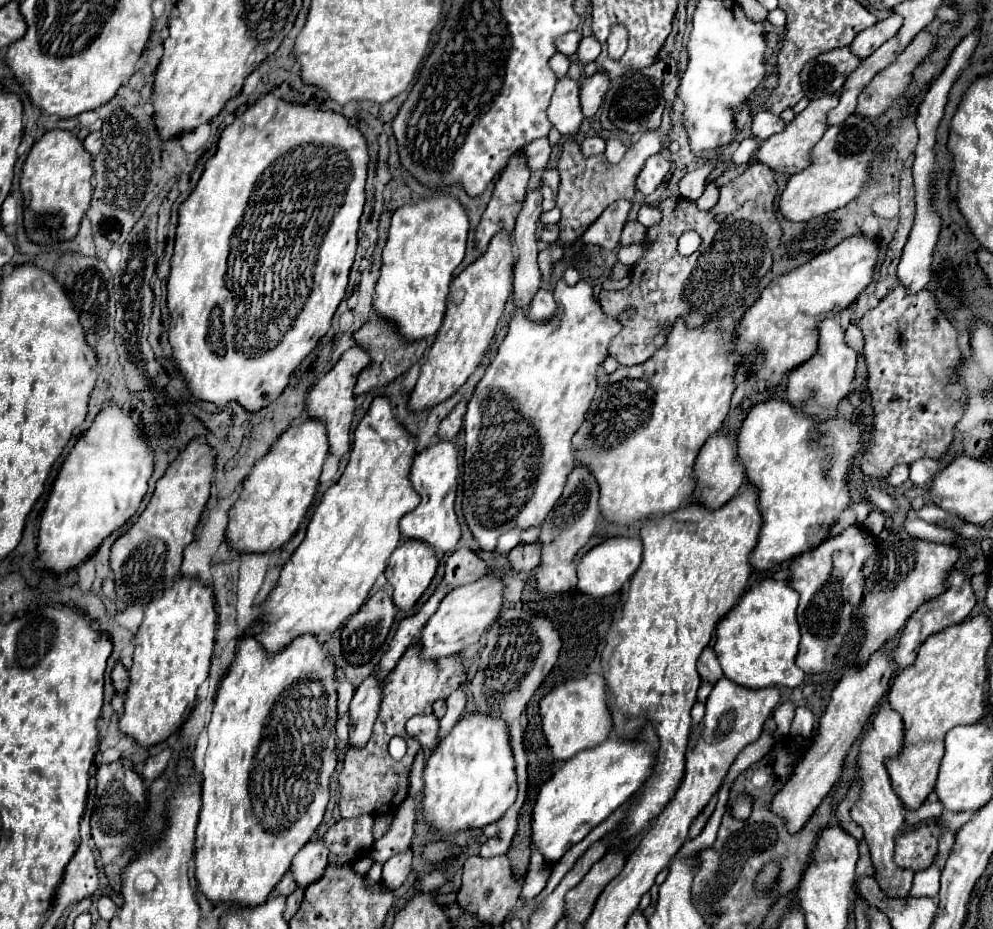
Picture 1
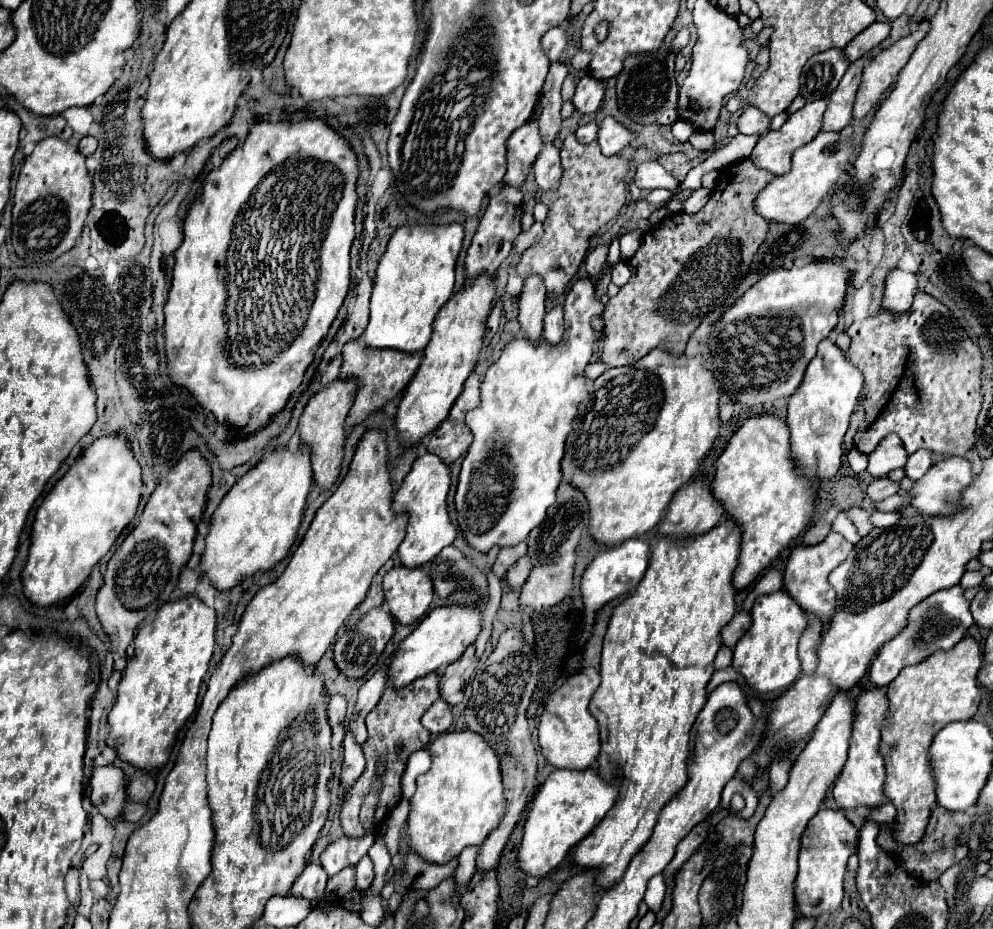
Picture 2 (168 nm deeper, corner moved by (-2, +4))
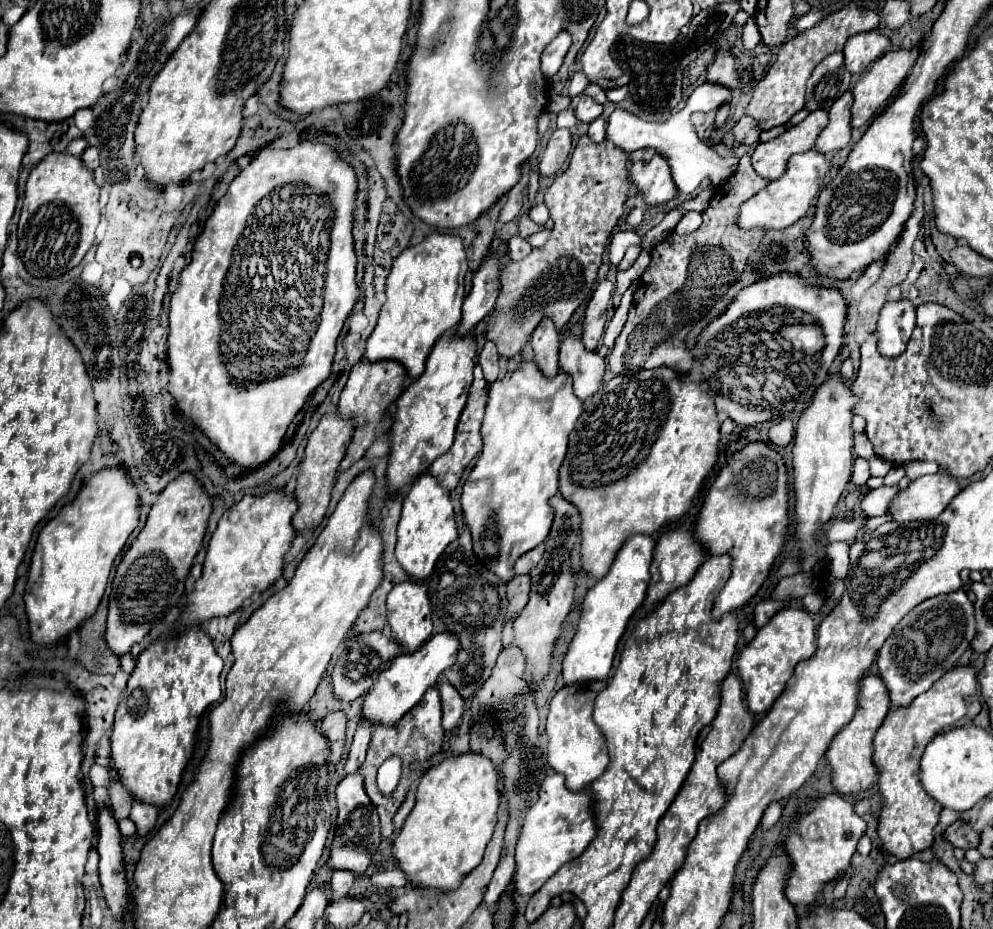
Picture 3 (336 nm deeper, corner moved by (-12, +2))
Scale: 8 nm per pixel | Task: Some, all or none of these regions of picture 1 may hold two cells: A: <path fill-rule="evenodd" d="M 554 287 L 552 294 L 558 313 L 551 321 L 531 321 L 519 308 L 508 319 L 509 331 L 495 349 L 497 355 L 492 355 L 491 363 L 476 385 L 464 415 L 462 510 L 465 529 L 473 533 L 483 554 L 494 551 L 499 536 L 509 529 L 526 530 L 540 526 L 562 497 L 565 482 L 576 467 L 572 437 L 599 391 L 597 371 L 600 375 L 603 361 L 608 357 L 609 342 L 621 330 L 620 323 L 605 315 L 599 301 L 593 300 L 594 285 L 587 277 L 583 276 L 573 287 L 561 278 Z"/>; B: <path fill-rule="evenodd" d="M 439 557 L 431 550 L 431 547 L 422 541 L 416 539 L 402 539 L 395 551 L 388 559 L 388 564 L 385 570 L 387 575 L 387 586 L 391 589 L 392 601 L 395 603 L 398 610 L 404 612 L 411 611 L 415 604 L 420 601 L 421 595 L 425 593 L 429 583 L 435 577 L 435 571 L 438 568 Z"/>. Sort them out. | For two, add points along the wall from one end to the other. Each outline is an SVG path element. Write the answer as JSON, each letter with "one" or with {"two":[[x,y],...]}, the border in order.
{"A":"one","B":"one"}

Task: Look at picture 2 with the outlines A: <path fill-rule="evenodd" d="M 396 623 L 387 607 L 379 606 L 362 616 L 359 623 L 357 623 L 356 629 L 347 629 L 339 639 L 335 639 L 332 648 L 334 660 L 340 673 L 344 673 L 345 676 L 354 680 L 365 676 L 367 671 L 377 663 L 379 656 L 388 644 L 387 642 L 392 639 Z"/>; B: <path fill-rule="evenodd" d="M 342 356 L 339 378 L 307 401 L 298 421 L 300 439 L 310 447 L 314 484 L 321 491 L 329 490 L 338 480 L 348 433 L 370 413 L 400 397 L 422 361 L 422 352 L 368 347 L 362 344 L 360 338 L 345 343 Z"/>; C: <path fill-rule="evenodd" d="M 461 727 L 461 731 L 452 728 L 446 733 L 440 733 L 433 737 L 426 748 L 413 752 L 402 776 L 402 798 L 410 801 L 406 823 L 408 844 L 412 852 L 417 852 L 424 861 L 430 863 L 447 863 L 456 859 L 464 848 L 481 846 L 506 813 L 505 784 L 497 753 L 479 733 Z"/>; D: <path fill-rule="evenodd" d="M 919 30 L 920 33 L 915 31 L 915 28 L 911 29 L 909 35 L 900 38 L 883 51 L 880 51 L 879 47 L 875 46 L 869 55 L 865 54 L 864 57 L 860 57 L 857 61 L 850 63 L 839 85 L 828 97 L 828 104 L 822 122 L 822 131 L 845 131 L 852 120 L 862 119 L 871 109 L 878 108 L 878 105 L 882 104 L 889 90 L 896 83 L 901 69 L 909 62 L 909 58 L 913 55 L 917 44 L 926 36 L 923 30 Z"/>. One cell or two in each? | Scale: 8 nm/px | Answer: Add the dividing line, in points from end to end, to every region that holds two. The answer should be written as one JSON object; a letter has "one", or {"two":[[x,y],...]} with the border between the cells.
{"A":"one","B":{"two":[[339,376],[355,376],[358,380],[354,400],[345,417],[344,426],[348,432]]},"C":{"two":[[428,747],[431,758],[430,767],[416,778],[415,790],[410,800]]},"D":{"two":[[881,51],[862,69],[860,84],[851,110],[854,118]]}}

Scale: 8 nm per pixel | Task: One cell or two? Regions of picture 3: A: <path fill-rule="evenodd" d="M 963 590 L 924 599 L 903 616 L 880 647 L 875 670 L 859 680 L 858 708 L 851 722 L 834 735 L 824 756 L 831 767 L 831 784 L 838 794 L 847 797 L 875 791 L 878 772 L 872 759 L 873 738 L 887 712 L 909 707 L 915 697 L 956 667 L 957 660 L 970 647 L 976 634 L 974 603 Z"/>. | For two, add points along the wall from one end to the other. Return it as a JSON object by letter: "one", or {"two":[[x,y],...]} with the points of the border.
{"A":{"two":[[876,670],[876,673],[886,687],[891,708]]}}

